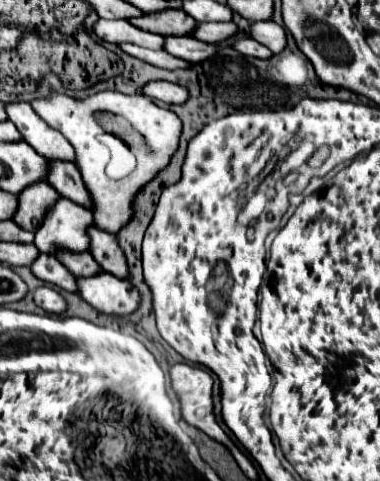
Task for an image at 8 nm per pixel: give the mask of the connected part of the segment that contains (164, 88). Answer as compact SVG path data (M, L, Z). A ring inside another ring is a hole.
M148 81L142 87L142 95L148 95L152 99L160 99L164 103L184 103L188 99L188 89L180 87L170 81Z

